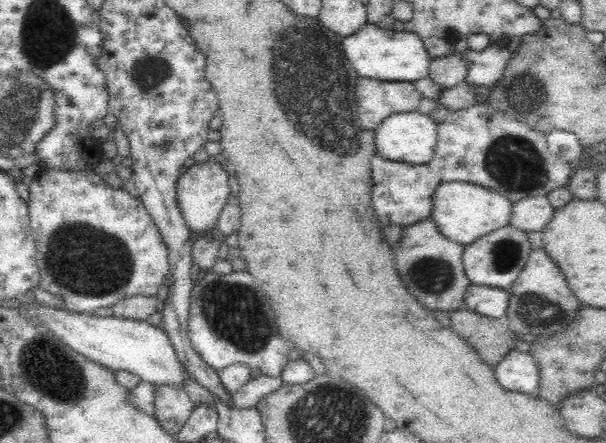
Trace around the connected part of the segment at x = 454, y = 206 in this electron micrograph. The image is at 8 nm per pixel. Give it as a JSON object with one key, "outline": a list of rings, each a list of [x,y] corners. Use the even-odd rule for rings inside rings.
{"outline":[[[465,181],[441,182],[432,196],[431,219],[444,237],[468,245],[491,231],[509,226],[512,203],[504,194],[482,185]]]}

